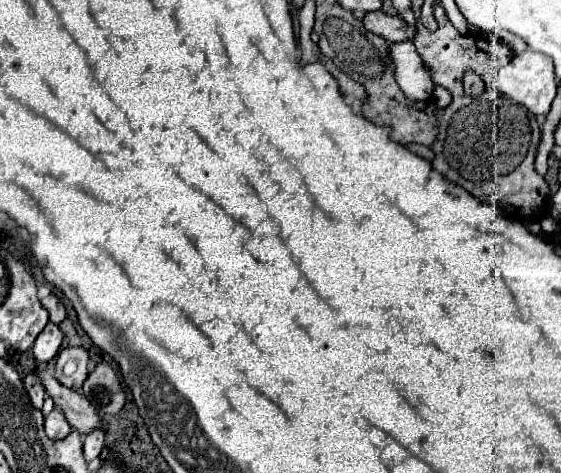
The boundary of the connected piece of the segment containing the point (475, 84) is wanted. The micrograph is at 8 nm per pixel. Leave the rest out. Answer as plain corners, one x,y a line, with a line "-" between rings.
465,71
465,75
463,75
463,87
465,87
465,93
471,95
471,97
479,97
485,91
483,79
477,73
473,73
473,71

